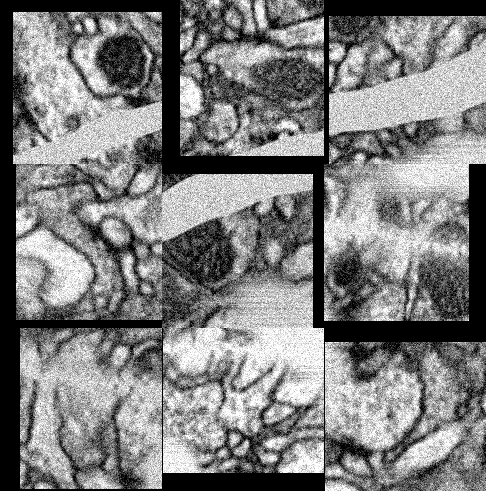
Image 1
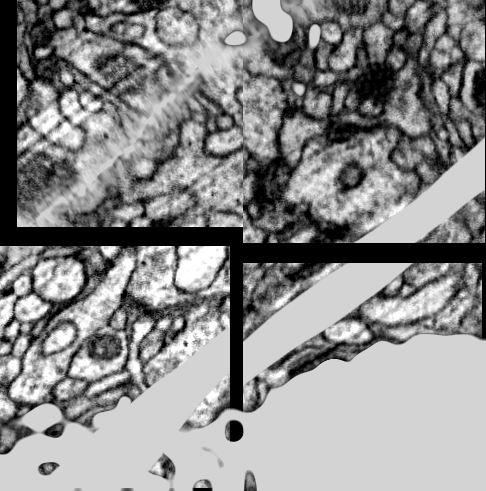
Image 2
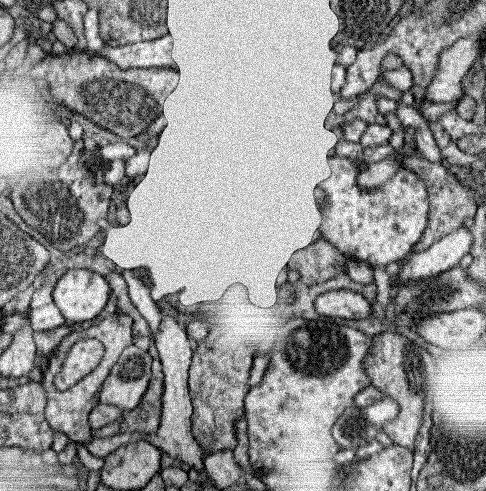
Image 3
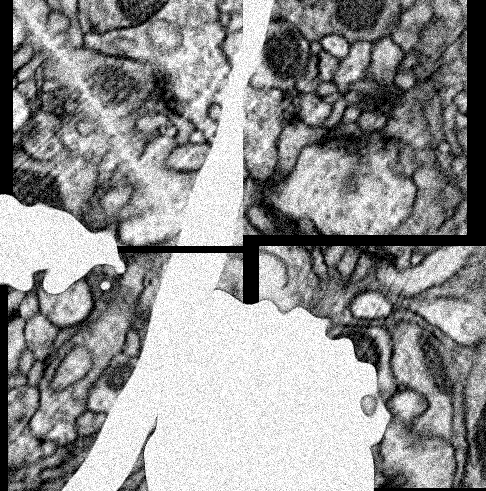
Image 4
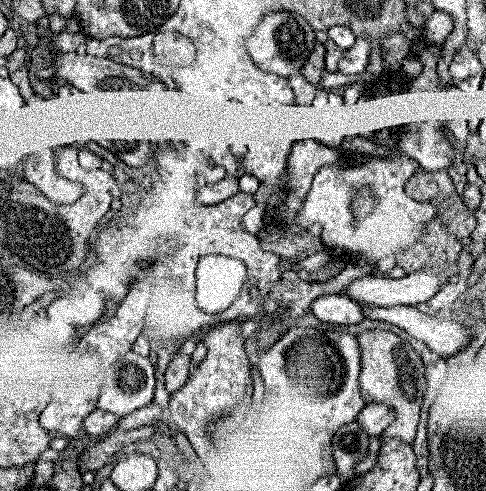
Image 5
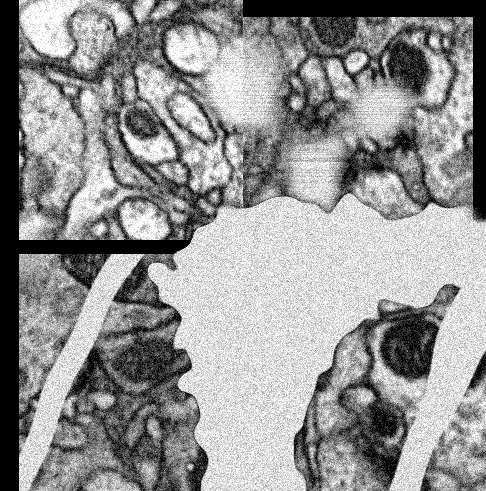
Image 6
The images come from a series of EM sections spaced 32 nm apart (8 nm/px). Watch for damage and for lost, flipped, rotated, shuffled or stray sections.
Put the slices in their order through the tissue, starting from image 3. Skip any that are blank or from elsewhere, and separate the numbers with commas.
3, 1, 6, 4, 2, 5

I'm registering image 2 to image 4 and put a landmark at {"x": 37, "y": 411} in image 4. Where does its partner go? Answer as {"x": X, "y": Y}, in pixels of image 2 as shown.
{"x": 19, "y": 377}

